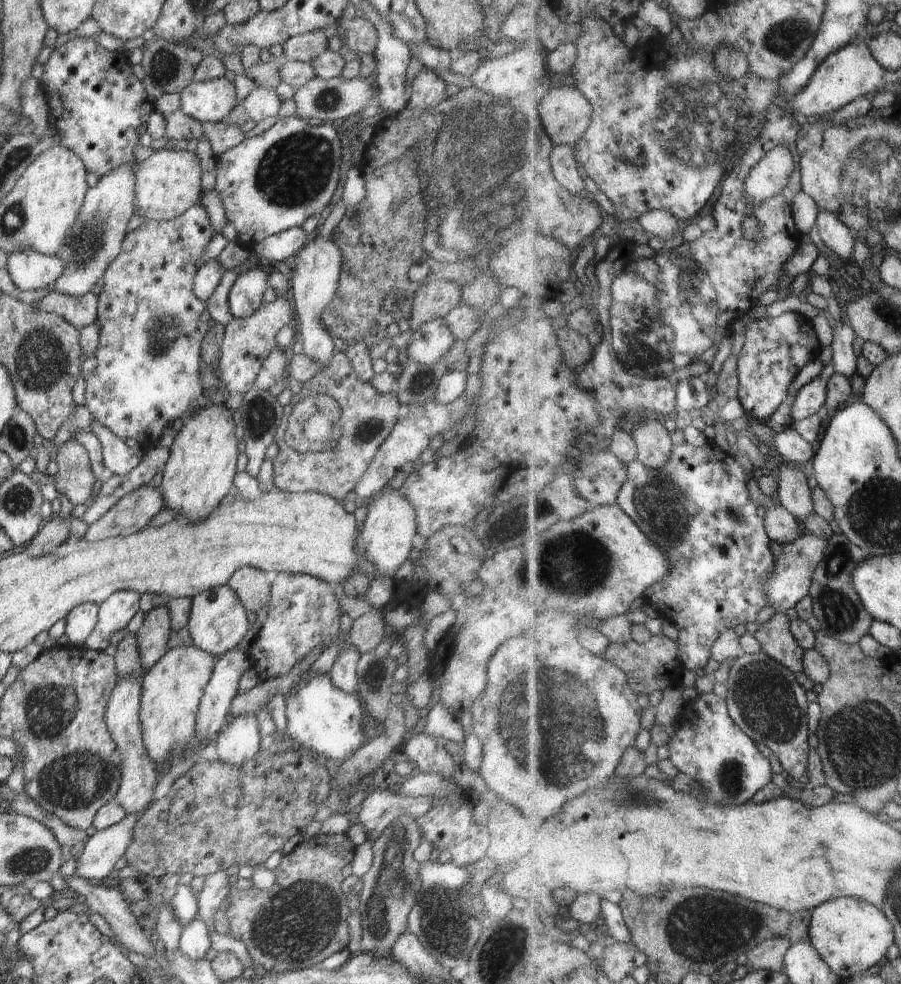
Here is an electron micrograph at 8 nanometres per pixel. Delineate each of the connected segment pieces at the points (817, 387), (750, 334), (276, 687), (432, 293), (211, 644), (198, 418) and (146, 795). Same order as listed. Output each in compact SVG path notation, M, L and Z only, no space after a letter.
M832 361L825 367L824 372L818 378L815 378L808 386L802 389L793 410L795 424L805 418L817 415L824 406L827 406L830 379L834 374L836 374L836 368L834 368L834 362Z
M787 311L779 317L766 317L747 325L745 343L738 357L740 396L746 413L768 423L790 400L790 388L805 366L818 359L821 349L812 319Z
M297 662L290 672L282 675L282 678L260 679L253 689L243 694L238 693L232 699L230 708L232 717L242 714L256 716L264 706L267 706L272 696L286 695L290 692L290 688L299 682L300 675L301 664Z
M430 277L428 284L421 284L412 300L410 329L415 331L424 322L444 318L462 303L462 287L457 282L436 277Z
M228 585L210 588L197 594L192 599L192 606L189 614L187 628L193 638L193 644L202 648L204 652L210 653L210 656L220 657L230 650L234 650L250 628L248 622L247 610L244 608L240 599Z
M202 401L202 408L182 425L169 448L169 458L164 465L163 480L159 486L166 502L165 508L176 512L177 516L186 516L188 520L204 520L234 487L238 448L235 435L237 421L232 418L232 410L225 404L208 404Z
M134 676L119 678L114 690L112 690L112 694L110 694L110 698L108 698L106 712L104 713L106 728L108 728L116 748L120 750L122 760L120 786L118 786L118 794L114 796L114 799L124 808L126 815L145 811L155 800L154 789L157 785L156 764L148 756L142 742L142 726L139 718L141 688L142 681L134 678Z

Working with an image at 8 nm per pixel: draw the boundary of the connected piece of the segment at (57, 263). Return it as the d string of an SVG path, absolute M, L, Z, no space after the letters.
M32 248L8 254L6 270L20 290L42 290L54 287L64 272L62 260L46 256Z

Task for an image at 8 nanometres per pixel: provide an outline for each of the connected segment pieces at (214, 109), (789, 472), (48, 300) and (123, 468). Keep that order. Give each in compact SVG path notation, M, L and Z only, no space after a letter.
M225 77L207 80L206 82L192 81L181 92L181 111L186 116L195 118L198 122L222 123L230 111L237 104L236 88L234 83Z
M784 463L777 476L780 482L780 503L805 522L810 514L814 514L815 502L813 489L808 484L804 470Z
M52 290L37 301L38 310L58 314L70 322L76 330L81 330L96 319L98 297L92 292L84 296L68 296L68 294Z
M92 420L90 426L94 436L101 442L104 466L113 475L126 476L140 464L140 460L144 456L144 450L140 444L133 447L126 445L125 440L112 434L109 428L98 424L96 420Z

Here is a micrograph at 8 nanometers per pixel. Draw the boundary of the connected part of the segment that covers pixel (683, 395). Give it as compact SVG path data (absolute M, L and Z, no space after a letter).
M701 377L683 379L678 389L677 412L683 415L695 415L706 408L714 397L714 392Z

